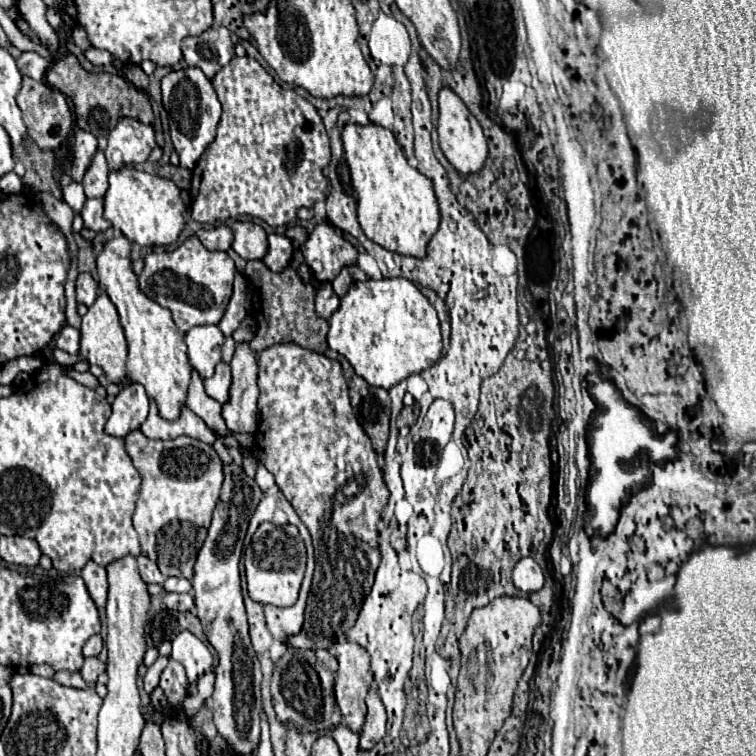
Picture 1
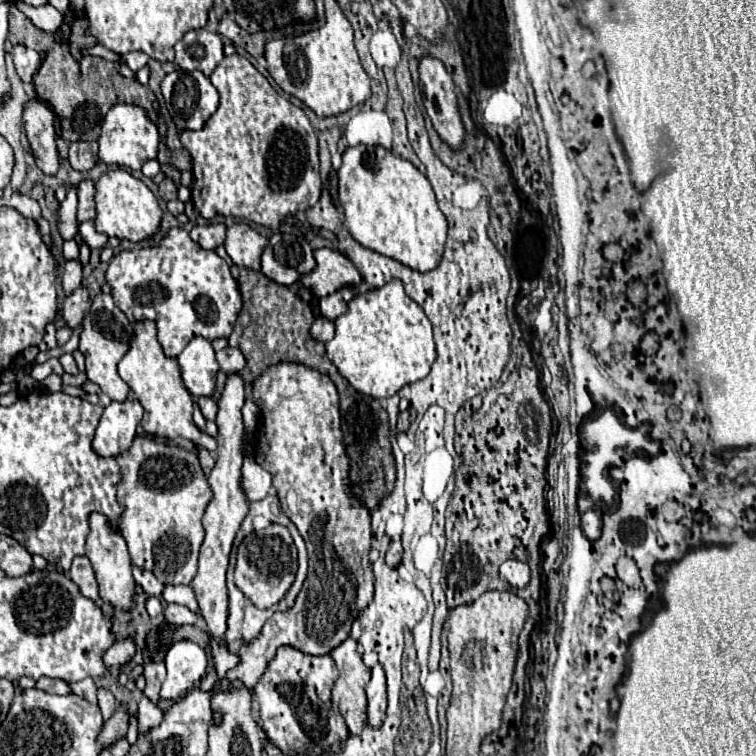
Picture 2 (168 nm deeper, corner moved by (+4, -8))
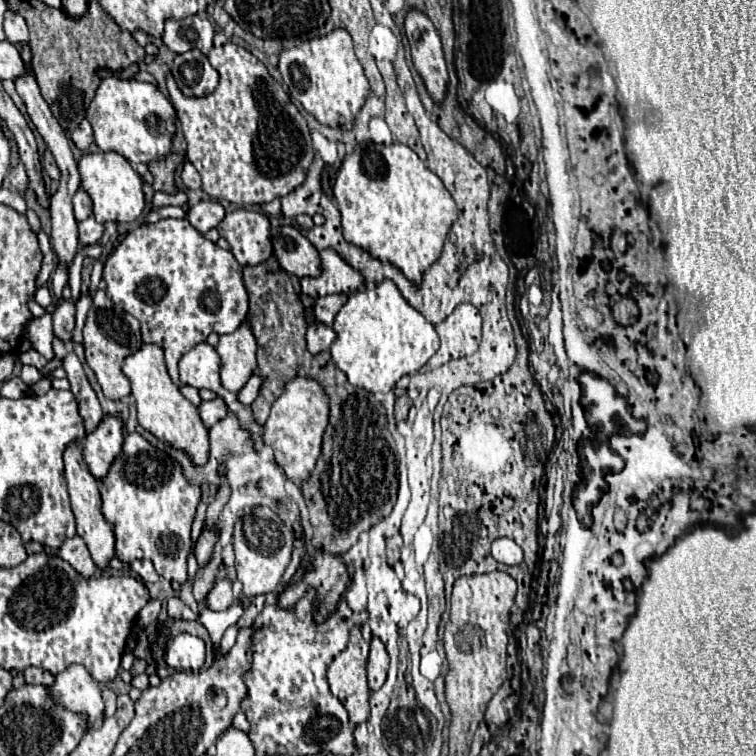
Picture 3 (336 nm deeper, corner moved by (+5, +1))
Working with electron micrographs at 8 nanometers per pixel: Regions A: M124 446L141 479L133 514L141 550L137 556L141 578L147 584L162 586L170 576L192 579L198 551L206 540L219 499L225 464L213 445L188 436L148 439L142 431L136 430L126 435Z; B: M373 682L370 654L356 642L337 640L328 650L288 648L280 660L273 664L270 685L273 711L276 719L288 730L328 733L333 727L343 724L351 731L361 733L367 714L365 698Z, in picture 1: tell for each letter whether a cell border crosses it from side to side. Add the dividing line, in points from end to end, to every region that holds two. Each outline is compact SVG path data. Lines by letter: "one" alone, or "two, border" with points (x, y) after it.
A: two, border (141, 554), (145, 554), (150, 558), (165, 577)
B: two, border (326, 650), (338, 664), (333, 680), (333, 696), (340, 712), (341, 723)

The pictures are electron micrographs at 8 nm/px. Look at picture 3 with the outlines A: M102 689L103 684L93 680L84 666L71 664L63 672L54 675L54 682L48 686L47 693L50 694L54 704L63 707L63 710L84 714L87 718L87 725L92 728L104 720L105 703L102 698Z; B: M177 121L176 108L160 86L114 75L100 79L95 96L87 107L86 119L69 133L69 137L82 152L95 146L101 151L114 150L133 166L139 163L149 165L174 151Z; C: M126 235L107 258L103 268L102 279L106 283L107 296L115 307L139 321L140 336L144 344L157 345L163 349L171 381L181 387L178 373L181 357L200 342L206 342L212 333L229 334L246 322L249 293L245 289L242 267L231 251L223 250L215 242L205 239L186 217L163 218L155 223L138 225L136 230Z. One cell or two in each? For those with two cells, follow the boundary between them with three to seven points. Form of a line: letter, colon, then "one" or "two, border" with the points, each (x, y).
A: one
B: two, border (86, 118), (92, 130), (94, 145)
C: one

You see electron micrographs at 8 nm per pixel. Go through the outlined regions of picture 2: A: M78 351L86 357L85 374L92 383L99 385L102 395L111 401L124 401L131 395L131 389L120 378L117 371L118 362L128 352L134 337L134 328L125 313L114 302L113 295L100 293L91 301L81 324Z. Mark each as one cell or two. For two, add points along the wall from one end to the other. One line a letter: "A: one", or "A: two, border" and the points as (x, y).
A: one

